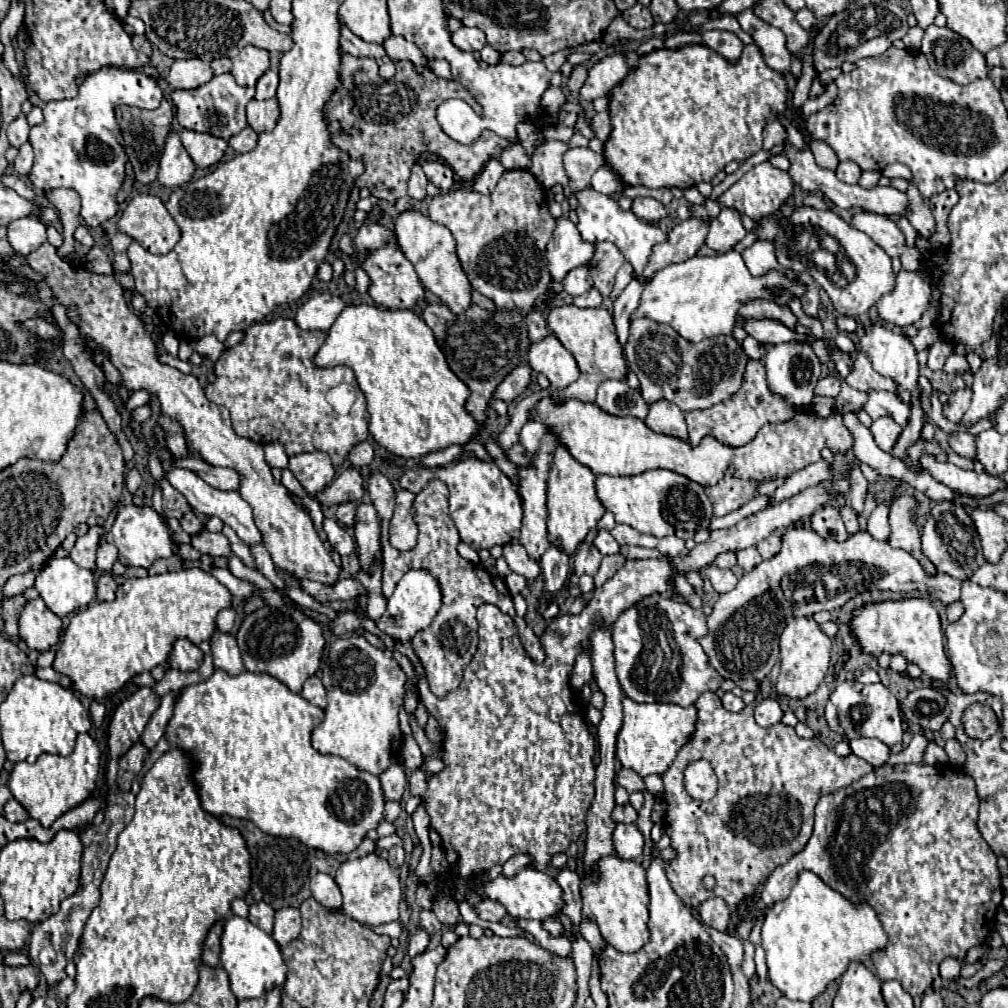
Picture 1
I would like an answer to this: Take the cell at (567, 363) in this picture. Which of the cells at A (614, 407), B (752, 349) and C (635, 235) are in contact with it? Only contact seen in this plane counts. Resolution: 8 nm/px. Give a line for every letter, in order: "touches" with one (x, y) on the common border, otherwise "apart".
A: apart
B: apart
C: apart

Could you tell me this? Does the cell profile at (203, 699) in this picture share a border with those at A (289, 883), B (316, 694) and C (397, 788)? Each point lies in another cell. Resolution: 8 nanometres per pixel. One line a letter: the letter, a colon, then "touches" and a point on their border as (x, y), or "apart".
A: touches (253, 824)
B: touches (311, 702)
C: touches (382, 788)

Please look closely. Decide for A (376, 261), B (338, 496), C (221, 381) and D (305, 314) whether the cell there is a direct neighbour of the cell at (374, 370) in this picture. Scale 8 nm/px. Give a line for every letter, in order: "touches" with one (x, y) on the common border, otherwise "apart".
A: touches (392, 309)
B: apart
C: touches (332, 366)
D: touches (337, 317)

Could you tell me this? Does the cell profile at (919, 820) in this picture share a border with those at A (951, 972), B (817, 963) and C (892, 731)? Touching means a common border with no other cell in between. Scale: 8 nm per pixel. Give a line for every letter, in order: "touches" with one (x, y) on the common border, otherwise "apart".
A: touches (944, 959)
B: touches (845, 898)
C: apart

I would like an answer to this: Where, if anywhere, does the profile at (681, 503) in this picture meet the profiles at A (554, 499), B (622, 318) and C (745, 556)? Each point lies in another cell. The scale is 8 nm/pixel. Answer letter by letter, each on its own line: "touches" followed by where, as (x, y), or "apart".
A: touches (597, 494)
B: apart
C: apart

